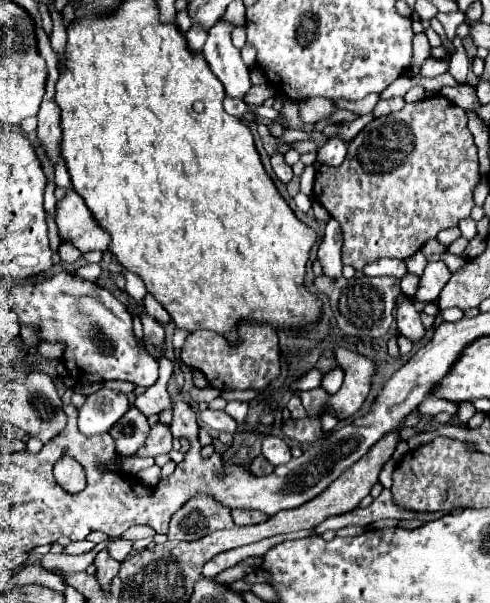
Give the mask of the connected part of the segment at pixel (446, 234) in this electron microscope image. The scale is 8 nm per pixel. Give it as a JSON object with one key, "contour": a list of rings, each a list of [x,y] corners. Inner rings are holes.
{"contour":[[[451,227],[451,229],[441,231],[441,233],[439,233],[439,237],[437,237],[437,241],[439,241],[439,243],[443,243],[443,245],[447,247],[447,245],[451,245],[455,239],[459,239],[459,237],[461,237],[459,227]]]}

